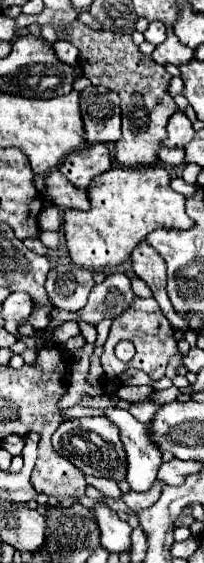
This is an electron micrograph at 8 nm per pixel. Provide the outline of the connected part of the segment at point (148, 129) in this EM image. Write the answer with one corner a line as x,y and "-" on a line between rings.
75,20
71,26
75,26
71,30
71,44
75,44
79,50
79,66
83,68
85,76
93,84
105,86
121,96
123,136
115,144
115,158
127,168
155,166
159,162
159,150
163,148
161,142
167,138
167,120
177,112
177,106
167,92
171,74
151,56
145,56
139,46
133,44
131,36
91,30
79,20

